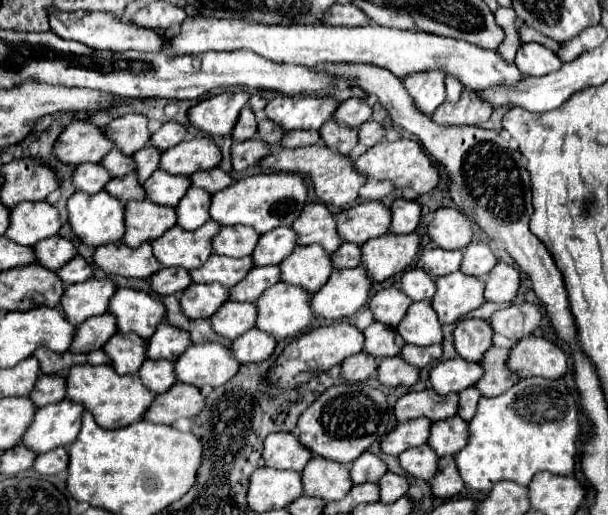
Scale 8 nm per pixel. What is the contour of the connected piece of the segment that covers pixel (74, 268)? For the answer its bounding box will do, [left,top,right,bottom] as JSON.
[56,257,92,285]

